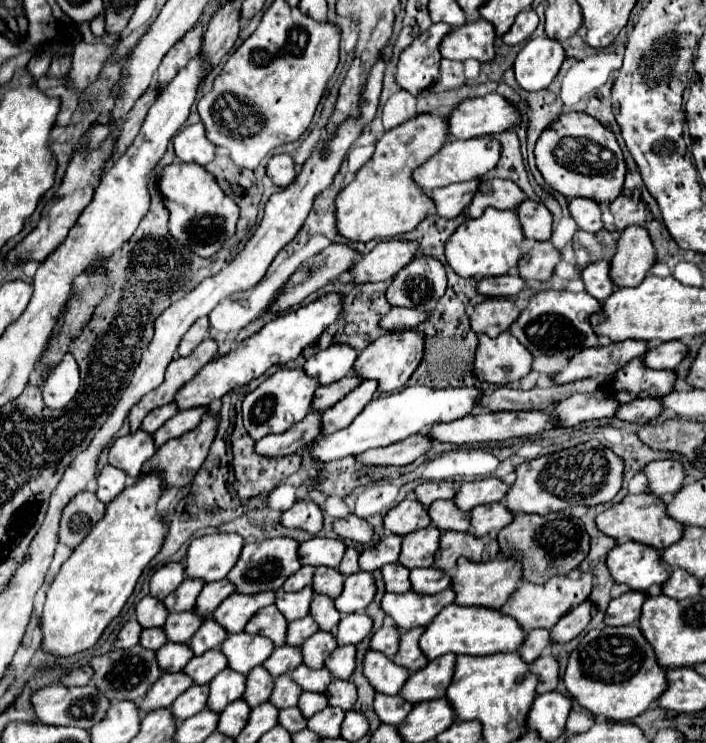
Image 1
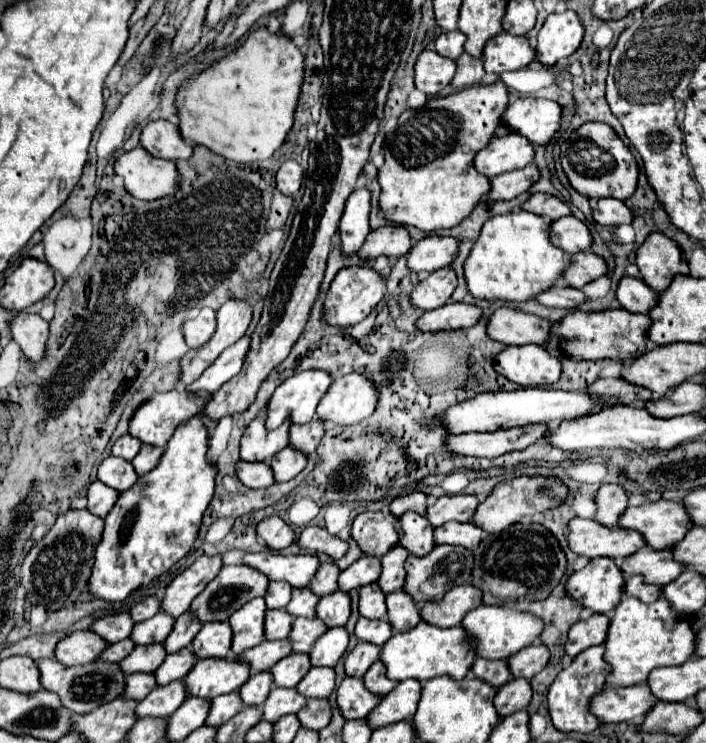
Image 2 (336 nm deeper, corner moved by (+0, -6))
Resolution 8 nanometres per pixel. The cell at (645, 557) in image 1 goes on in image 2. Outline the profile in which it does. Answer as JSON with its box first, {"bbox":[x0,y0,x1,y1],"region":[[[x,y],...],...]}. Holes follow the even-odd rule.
{"bbox":[568,557,624,615],"region":[[[608,557],[590,559],[590,563],[572,573],[568,579],[568,593],[582,601],[584,607],[612,615],[624,595],[624,573]]]}

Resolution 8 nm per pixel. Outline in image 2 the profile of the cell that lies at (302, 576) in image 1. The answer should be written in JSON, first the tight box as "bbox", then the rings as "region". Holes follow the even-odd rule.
{"bbox":[264,581,292,609],"region":[[[272,581],[264,595],[266,607],[268,609],[284,609],[290,603],[290,595],[292,595],[292,585],[288,585],[284,581]]]}

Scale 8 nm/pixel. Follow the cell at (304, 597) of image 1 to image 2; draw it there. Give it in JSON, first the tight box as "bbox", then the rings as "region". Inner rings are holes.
{"bbox":[264,611,292,639],"region":[[[266,611],[266,623],[264,623],[264,635],[266,639],[286,639],[292,631],[292,615],[288,611]]]}

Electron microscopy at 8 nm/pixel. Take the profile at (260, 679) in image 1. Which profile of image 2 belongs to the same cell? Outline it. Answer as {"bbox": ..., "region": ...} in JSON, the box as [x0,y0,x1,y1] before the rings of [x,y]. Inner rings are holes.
{"bbox":[206,691,244,727],"region":[[[238,691],[228,693],[228,695],[218,695],[216,699],[212,699],[212,707],[210,707],[206,725],[218,727],[218,725],[226,723],[228,719],[232,719],[242,707],[244,707],[244,703],[242,703]]]}

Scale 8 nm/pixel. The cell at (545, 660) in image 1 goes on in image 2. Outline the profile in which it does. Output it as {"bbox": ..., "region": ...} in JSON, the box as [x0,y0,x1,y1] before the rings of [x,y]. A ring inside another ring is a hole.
{"bbox":[494,679,532,717],"region":[[[512,679],[504,687],[498,689],[494,707],[496,707],[496,711],[500,711],[502,717],[506,717],[520,709],[526,709],[530,699],[532,699],[530,681],[528,679]]]}

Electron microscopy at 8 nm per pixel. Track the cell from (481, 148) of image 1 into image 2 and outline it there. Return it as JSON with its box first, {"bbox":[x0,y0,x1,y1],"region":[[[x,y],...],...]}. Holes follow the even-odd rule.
{"bbox":[474,133,534,177],"region":[[[518,133],[494,135],[490,143],[474,157],[474,167],[480,175],[494,177],[506,171],[522,169],[534,159],[534,145]],[[492,171],[496,171],[492,175]]]}

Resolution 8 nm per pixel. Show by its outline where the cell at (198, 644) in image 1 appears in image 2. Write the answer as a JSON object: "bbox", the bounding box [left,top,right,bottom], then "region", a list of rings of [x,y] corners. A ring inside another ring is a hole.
{"bbox":[154,647,198,685],"region":[[[190,647],[168,655],[164,665],[160,665],[154,673],[158,685],[166,685],[176,679],[184,679],[184,675],[188,675],[188,671],[196,665],[196,661],[198,661],[198,657],[194,655],[194,651]]]}

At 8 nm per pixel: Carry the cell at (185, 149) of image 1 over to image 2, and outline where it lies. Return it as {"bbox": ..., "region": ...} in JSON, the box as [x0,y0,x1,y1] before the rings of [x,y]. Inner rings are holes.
{"bbox":[140,119,194,161],"region":[[[162,119],[150,121],[142,129],[140,145],[154,157],[168,159],[168,161],[190,159],[194,153],[194,147],[182,139],[180,129],[170,121],[162,121]]]}

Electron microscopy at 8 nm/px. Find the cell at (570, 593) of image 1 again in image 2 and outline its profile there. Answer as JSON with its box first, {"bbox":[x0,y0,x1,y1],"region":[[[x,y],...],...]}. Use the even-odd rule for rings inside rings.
{"bbox":[462,603,544,659],"region":[[[482,603],[480,607],[476,607],[464,617],[462,627],[468,631],[468,635],[472,635],[472,639],[476,639],[476,653],[480,657],[508,659],[540,639],[544,631],[544,621],[526,611],[518,611],[516,607],[504,607],[504,605],[496,607],[496,605]]]}

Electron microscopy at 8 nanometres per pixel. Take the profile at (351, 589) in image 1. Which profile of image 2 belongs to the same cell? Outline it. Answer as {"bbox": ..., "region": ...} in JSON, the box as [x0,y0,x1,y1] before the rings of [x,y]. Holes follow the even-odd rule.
{"bbox":[316,591,352,627],"region":[[[336,591],[330,595],[324,595],[316,607],[316,615],[328,625],[328,627],[344,627],[350,617],[350,605],[352,599],[346,591]]]}

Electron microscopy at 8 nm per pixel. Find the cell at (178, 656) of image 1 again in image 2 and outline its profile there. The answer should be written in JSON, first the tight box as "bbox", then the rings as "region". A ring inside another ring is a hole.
{"bbox":[126,673,156,701],"region":[[[136,673],[136,675],[130,675],[130,677],[128,677],[126,697],[140,701],[140,699],[144,699],[154,687],[156,687],[154,673]]]}

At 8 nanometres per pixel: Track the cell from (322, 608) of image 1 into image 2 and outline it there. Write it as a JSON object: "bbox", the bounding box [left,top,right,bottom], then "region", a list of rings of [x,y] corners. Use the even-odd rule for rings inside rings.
{"bbox":[292,617,326,653],"region":[[[296,617],[294,619],[296,623],[292,623],[292,647],[294,651],[300,651],[300,653],[310,653],[312,651],[312,645],[316,643],[316,639],[320,635],[326,633],[326,623],[320,623],[318,617],[314,619],[306,619],[306,617]]]}

